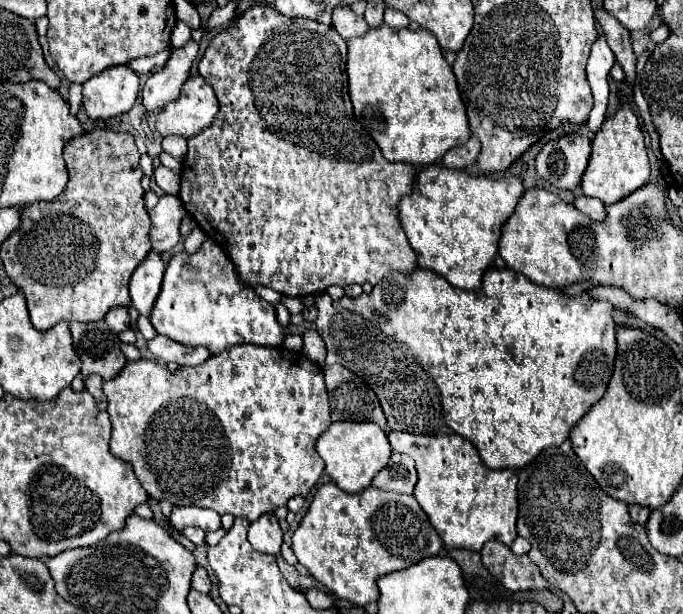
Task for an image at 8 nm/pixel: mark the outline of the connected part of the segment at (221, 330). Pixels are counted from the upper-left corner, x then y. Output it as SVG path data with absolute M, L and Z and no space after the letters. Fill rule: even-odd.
M207 239L193 255L183 251L171 257L161 293L151 309L151 323L157 333L183 345L203 345L213 355L241 343L263 347L279 347L283 343L283 327L275 319L273 305L259 299L251 287L241 283L225 249L213 239Z

